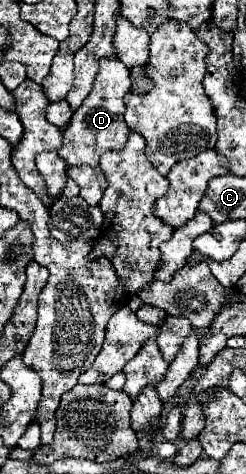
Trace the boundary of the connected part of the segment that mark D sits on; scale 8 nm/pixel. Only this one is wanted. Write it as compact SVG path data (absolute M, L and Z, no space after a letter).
M101 58L99 72L93 84L91 94L85 98L81 108L73 114L69 128L63 134L63 144L59 156L69 166L99 166L99 158L103 152L121 150L129 136L129 126L123 120L125 104L123 96L131 90L131 78L127 66L121 66L117 58Z

